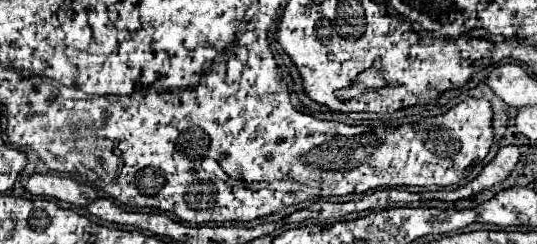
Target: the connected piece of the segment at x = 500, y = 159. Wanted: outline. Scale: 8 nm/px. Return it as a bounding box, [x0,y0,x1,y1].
[471,145,519,195]

